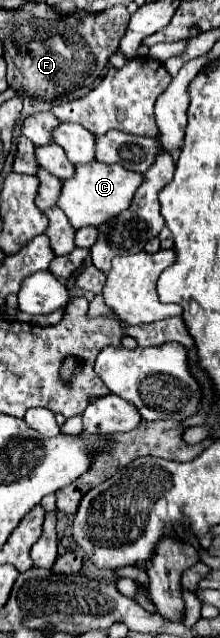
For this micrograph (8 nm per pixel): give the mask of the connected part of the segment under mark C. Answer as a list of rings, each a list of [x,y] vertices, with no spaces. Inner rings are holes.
[[[98,161],[74,165],[74,175],[62,181],[58,207],[66,213],[74,229],[88,227],[88,225],[96,227],[96,225],[102,225],[102,221],[118,215],[122,209],[130,205],[140,181],[142,181],[140,173],[130,173],[128,169],[122,169],[122,165],[106,165]]]

